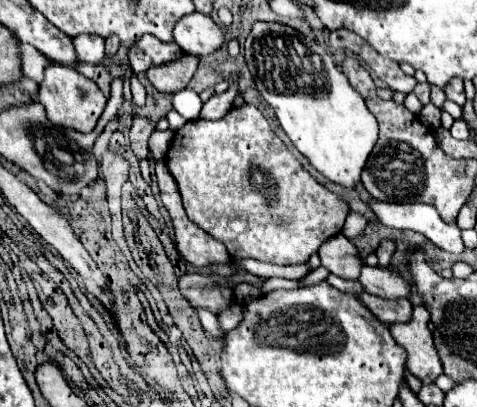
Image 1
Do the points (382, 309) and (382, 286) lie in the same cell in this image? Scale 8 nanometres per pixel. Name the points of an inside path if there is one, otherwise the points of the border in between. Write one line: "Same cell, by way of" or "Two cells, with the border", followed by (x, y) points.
Two cells, with the border (363, 291), (367, 292), (369, 295), (376, 295), (380, 298), (385, 299), (409, 299)

